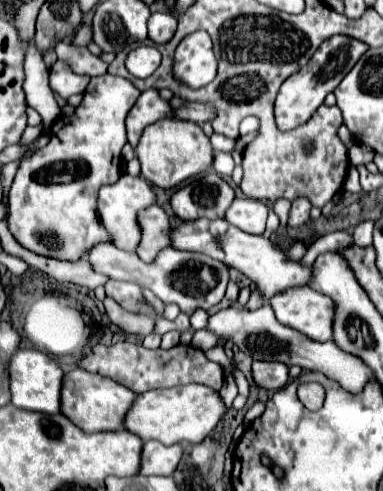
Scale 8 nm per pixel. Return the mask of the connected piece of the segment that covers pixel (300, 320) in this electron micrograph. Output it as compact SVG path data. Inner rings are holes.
M300 286L300 290L284 290L284 294L270 298L270 306L280 324L298 330L316 342L332 338L334 302L328 296L314 292L308 286Z

